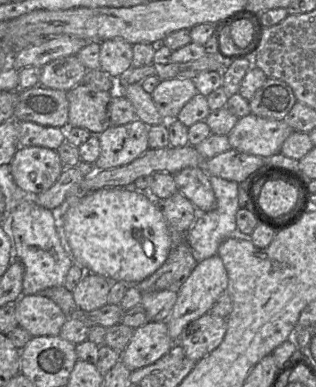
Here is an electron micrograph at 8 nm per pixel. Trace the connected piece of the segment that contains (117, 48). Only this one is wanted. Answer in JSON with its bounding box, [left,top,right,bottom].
[100,39,132,79]

